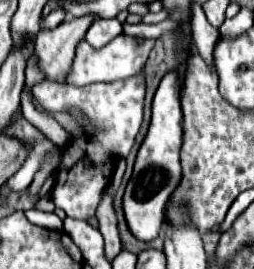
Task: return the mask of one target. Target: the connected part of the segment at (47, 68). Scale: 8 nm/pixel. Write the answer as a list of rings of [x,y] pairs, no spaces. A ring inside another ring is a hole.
[[[65,19],[55,29],[41,29],[35,39],[35,53],[39,57],[39,67],[53,81],[65,81],[69,67],[73,63],[75,45],[85,37],[93,19]]]

